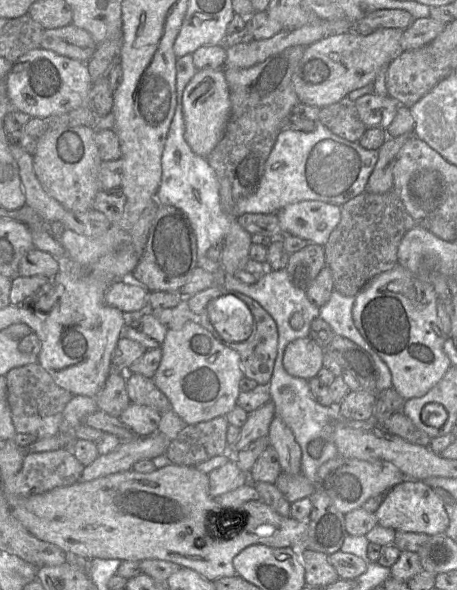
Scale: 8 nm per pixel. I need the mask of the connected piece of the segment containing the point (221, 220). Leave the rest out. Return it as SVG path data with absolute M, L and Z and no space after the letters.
M192 54L176 62L177 105L161 158L162 177L156 200L159 205L170 205L182 210L196 235L197 259L203 259L208 249L223 242L229 230L229 220L222 209L217 175L205 158L195 154L185 140L182 96L185 87L197 73Z

